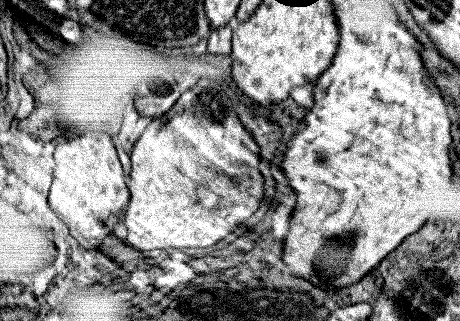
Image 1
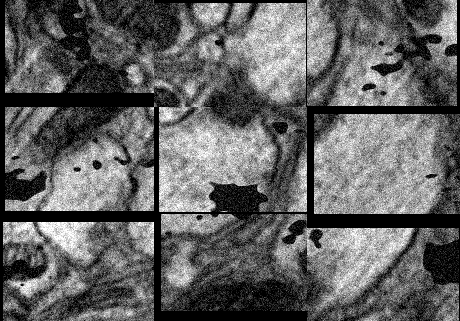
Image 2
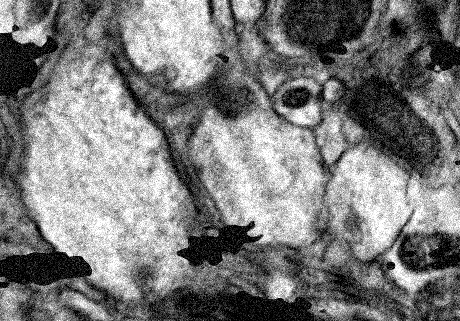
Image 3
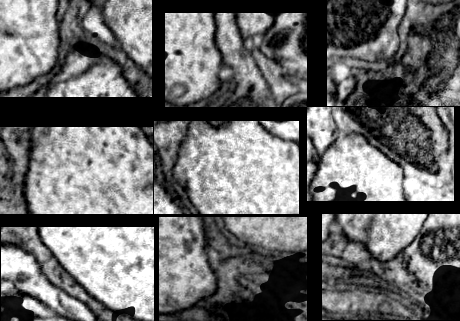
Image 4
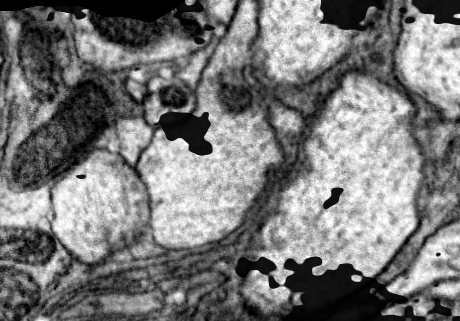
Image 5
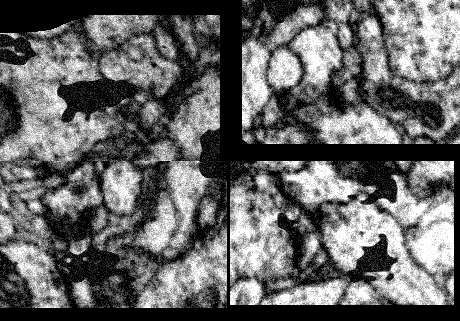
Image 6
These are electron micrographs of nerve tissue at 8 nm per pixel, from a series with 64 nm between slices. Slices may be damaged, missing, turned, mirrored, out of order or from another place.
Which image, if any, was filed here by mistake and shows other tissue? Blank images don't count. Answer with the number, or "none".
6

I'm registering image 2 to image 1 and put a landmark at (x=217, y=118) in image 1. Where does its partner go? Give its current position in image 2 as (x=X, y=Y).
(x=239, y=123)

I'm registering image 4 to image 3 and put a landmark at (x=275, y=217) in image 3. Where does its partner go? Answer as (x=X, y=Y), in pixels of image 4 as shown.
(x=282, y=225)

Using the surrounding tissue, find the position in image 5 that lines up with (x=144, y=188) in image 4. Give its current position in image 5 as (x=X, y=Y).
(x=314, y=169)

